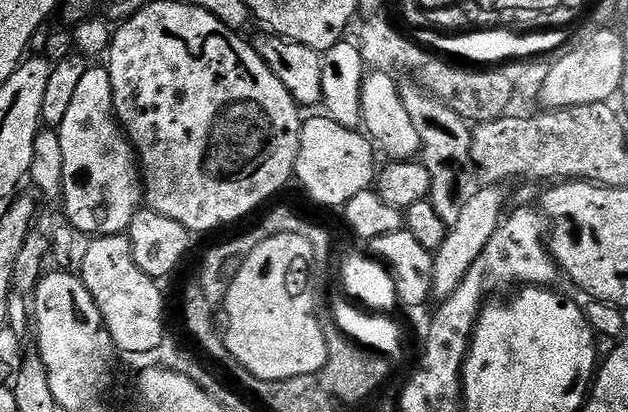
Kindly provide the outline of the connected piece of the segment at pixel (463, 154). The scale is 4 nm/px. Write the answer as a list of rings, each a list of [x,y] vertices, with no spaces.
[[[404,85],[401,89],[401,99],[403,104],[407,104],[407,113],[411,116],[411,121],[415,124],[416,130],[419,131],[421,154],[427,172],[431,176],[433,186],[429,189],[428,202],[432,204],[445,226],[454,226],[463,212],[463,207],[467,205],[467,200],[471,200],[471,196],[475,196],[475,192],[479,188],[479,178],[475,173],[473,157],[471,156],[473,132],[470,123],[466,122],[463,116],[459,116],[459,112],[452,110],[443,100],[434,98],[433,95],[422,90],[418,85]]]

